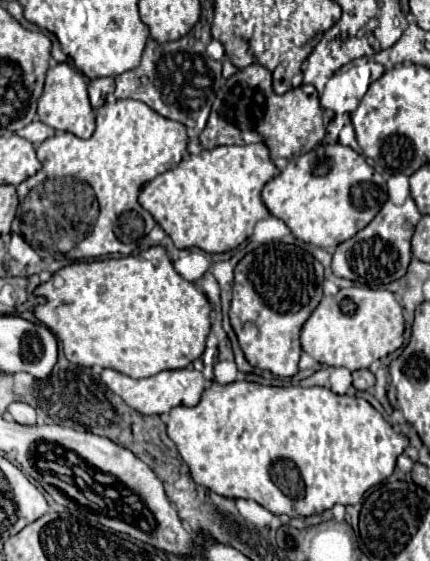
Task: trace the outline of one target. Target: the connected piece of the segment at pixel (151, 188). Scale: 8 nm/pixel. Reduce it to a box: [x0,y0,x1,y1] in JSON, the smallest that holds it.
[140,144,280,252]

